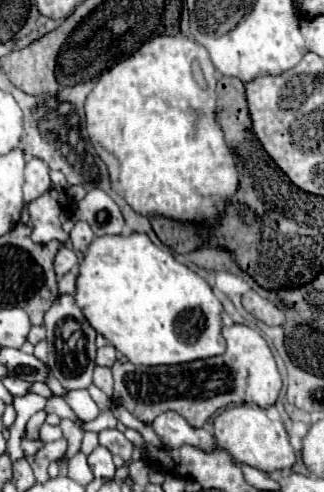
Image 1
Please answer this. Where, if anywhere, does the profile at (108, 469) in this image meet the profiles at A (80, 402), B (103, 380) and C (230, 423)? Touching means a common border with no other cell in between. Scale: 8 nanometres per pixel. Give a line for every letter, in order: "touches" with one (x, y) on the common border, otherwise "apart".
A: apart
B: apart
C: apart

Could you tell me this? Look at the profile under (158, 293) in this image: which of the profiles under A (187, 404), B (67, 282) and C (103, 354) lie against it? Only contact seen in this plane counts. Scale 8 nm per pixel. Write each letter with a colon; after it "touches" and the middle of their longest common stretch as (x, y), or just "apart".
A: touches (182, 362)
B: touches (75, 282)
C: touches (113, 346)

